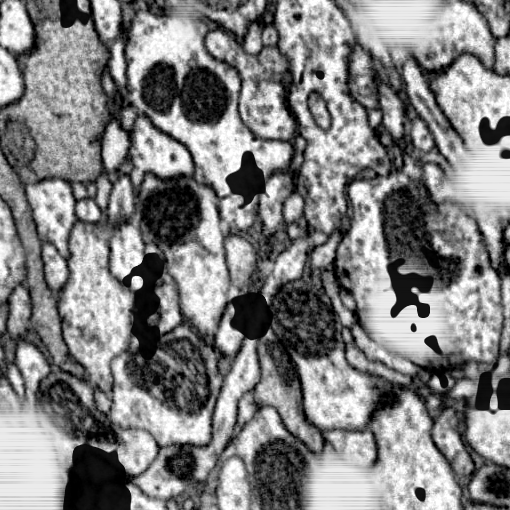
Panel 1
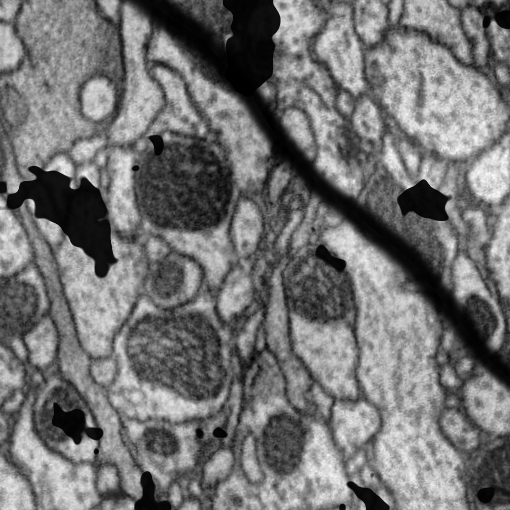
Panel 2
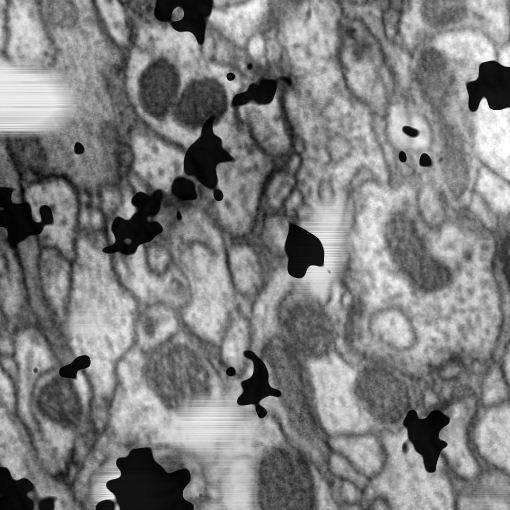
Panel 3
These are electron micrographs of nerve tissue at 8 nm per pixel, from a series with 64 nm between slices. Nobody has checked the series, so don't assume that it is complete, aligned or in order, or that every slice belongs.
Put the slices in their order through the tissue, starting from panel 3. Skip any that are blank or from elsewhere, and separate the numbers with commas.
3, 1, 2

